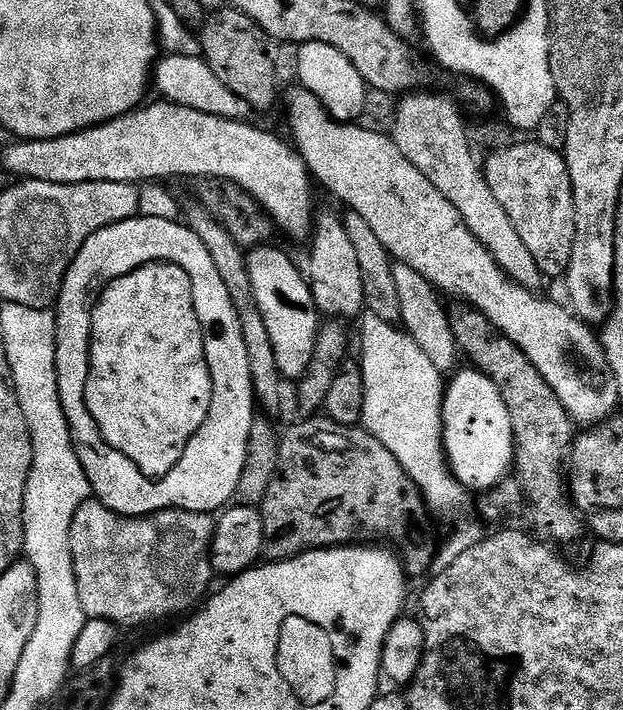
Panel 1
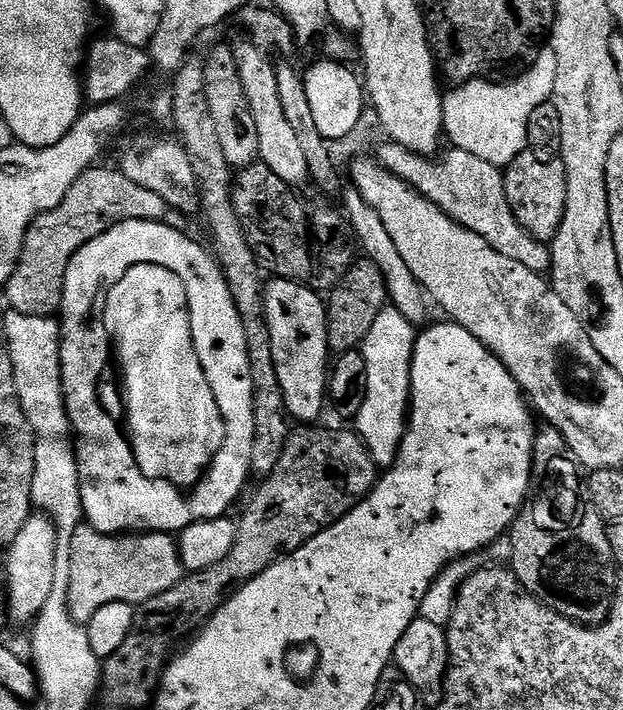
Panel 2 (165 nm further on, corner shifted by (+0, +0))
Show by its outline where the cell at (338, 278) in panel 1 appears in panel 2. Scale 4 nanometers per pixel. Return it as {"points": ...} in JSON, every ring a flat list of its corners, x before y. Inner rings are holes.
{"points":[[244,38,234,44,238,74,242,78,242,90,250,102,250,114,254,114,254,126,258,126,259,163,270,166,282,182,289,186,309,183,307,164,304,151,294,135,293,127,282,110,281,99,278,96,278,80,273,62,263,49,252,43,251,39]]}

